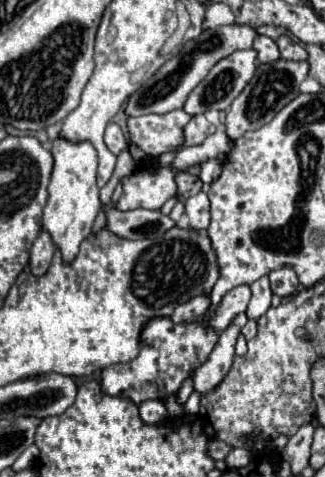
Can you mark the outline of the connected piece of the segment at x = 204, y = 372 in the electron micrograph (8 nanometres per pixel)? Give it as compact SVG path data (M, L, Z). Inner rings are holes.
M239 314L231 326L221 334L215 350L211 352L209 360L195 372L195 378L193 378L193 388L195 392L199 392L201 396L213 392L221 382L223 378L227 376L231 364L233 364L233 356L235 356L235 342L237 342L237 336L241 332L241 328L247 324L247 316L245 314Z

